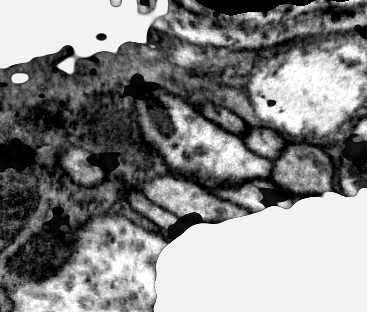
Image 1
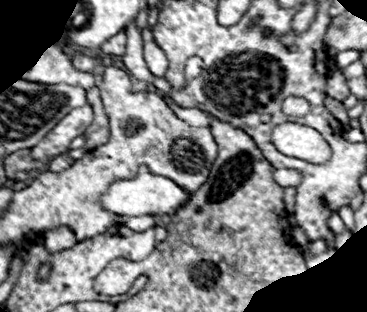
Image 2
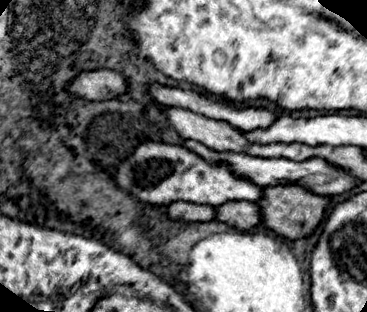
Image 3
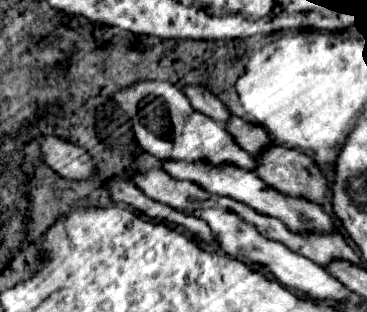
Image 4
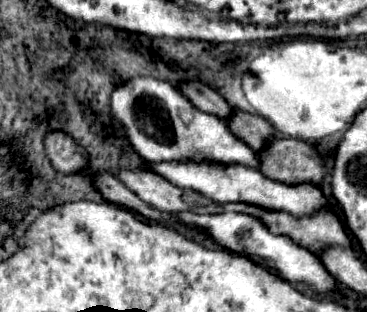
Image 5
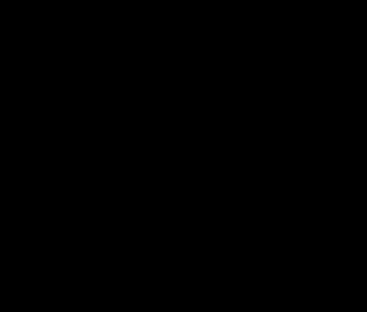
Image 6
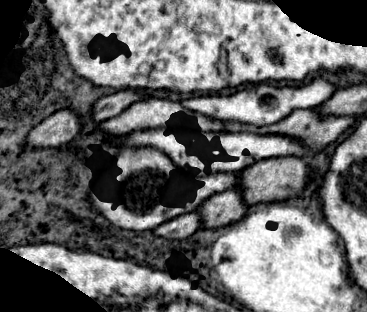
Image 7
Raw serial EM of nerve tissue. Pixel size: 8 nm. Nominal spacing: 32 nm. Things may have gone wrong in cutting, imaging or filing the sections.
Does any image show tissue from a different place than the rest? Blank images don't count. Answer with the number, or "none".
2

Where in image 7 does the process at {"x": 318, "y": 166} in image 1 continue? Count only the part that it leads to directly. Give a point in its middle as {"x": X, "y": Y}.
{"x": 262, "y": 180}

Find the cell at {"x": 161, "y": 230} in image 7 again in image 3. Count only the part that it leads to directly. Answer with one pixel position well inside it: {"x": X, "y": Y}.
{"x": 190, "y": 211}

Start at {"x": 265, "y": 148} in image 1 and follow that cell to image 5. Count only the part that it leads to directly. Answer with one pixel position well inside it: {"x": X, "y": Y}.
{"x": 253, "y": 130}

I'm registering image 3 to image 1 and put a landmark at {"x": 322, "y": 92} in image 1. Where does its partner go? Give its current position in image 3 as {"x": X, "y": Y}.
{"x": 269, "y": 295}

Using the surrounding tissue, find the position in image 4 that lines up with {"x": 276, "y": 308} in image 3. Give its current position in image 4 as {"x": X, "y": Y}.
{"x": 335, "y": 91}

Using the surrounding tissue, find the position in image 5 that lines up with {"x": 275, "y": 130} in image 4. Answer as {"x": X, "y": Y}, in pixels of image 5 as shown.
{"x": 284, "y": 125}

